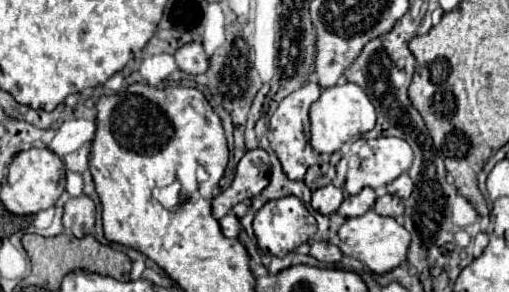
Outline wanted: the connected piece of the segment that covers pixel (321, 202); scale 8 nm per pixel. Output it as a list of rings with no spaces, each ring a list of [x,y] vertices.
[[[325,185],[317,191],[313,191],[313,199],[311,199],[311,207],[323,215],[335,213],[339,209],[339,205],[343,203],[345,195],[341,189],[337,189],[335,185]]]

